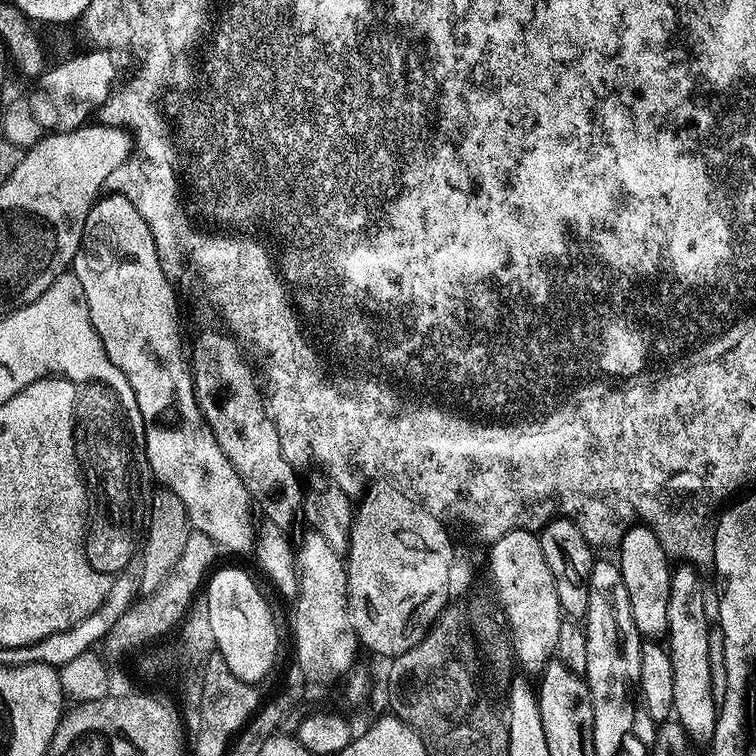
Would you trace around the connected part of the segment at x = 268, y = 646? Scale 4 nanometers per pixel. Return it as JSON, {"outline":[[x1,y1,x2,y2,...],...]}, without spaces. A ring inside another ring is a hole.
{"outline":[[219,568,206,580,206,599,216,651,226,658,226,666,230,666,242,682,259,685,260,679,275,666,276,647,280,644,276,624,272,621,272,608,250,573,240,568]]}

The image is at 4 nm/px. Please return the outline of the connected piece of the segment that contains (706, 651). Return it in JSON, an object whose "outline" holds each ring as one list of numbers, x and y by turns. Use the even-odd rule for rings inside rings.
{"outline":[[687,562,672,568,666,647,670,662,674,662,675,719,680,721,693,741,708,742,716,729,718,703,711,689,708,596,704,593,704,584,699,575,701,573]]}

